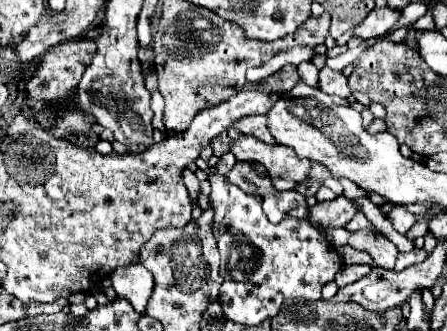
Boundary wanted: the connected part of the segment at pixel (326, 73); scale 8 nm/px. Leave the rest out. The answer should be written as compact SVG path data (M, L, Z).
M327 66L321 70L319 88L325 94L331 94L331 96L343 96L343 98L347 98L351 94L351 88L347 84L347 78L341 72L335 72L335 70L327 68Z

